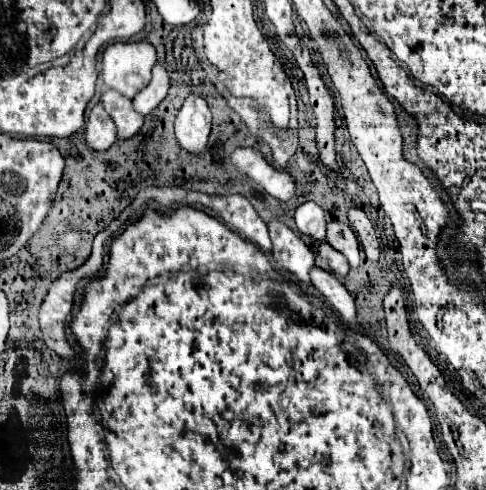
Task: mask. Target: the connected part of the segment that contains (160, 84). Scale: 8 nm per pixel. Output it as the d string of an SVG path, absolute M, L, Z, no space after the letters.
M156 62L156 66L152 68L152 80L150 80L150 84L134 96L134 108L140 114L144 114L144 116L150 114L166 98L168 88L170 88L168 72L166 72L166 68L160 62Z

